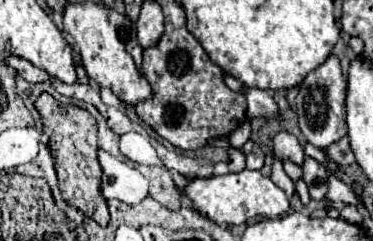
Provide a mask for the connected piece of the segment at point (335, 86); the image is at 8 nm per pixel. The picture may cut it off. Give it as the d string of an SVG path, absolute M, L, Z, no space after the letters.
M330 54L326 62L322 62L316 70L312 70L300 84L296 96L296 114L300 118L300 130L310 144L316 148L328 148L346 136L346 112L344 112L344 96L346 96L346 78L340 68L340 60L336 54Z

